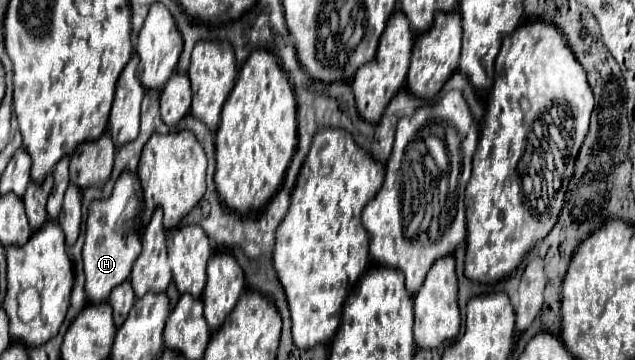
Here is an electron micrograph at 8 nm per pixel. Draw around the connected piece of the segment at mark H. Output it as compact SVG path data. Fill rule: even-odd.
M124 174L124 178L120 178L120 182L116 182L114 186L114 194L108 200L96 200L90 206L90 216L88 216L88 228L86 228L86 242L84 242L84 250L82 250L82 258L84 258L84 272L86 272L86 294L90 302L104 302L108 300L108 294L112 292L114 286L122 284L132 270L132 262L136 260L136 254L140 250L122 250L126 246L126 238L130 234L132 228L118 228L118 218L132 194L136 194L140 188L138 178L132 174Z

